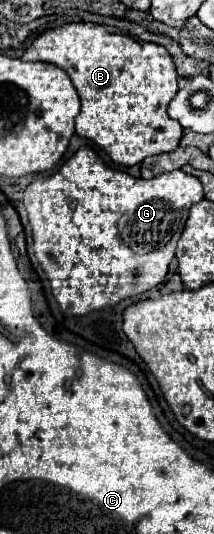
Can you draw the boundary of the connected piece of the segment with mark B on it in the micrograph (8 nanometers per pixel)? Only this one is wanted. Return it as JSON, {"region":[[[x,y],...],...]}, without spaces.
{"region":[[[79,22],[47,30],[25,50],[21,60],[51,62],[69,74],[81,96],[81,112],[75,120],[77,134],[99,144],[113,162],[135,166],[147,156],[179,146],[183,128],[167,116],[167,106],[179,90],[177,72],[163,46],[125,34],[109,34],[101,24]]]}

